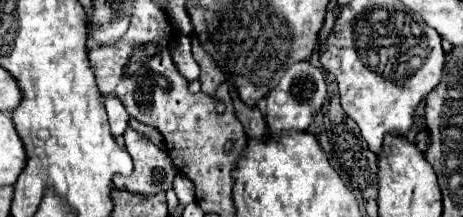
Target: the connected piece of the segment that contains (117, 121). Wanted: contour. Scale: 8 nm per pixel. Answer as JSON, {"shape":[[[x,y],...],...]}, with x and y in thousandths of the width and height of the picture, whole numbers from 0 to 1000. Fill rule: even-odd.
{"shape":[[[231,452],[227,461],[227,507],[231,507],[231,535],[235,535],[240,618],[248,636],[261,627],[270,608],[270,590],[274,590],[274,562],[279,562],[279,535],[274,535],[266,479],[253,452]]]}

